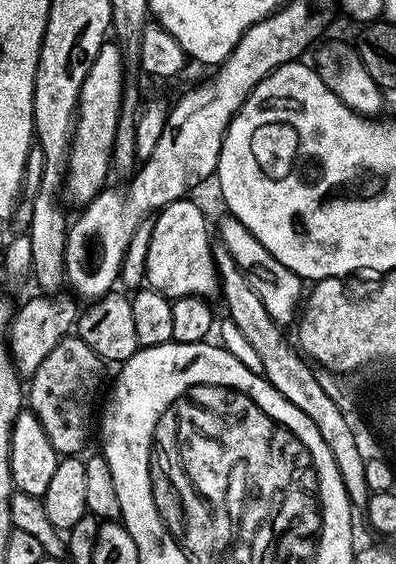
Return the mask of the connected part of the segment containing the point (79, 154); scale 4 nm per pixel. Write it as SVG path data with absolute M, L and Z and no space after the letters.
M113 41L103 42L78 97L78 117L74 119L74 138L70 141L70 165L66 171L64 198L82 208L101 190L107 189L106 177L111 177L111 154L116 140L122 94L121 52Z

